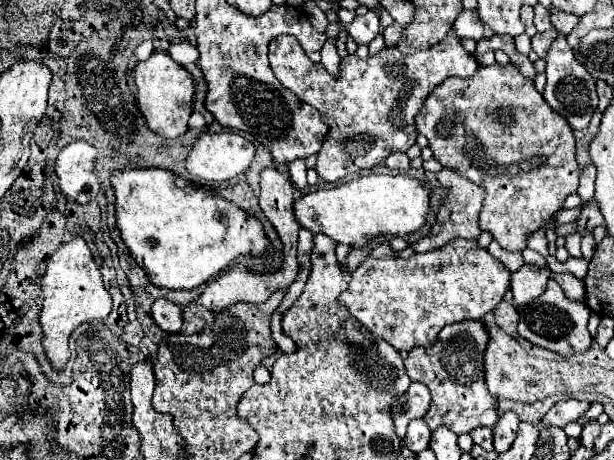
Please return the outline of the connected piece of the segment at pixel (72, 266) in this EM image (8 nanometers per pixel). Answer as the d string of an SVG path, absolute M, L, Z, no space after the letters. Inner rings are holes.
M75 235L69 241L65 241L55 251L55 255L47 261L47 271L41 279L41 289L43 289L41 295L43 307L41 307L39 321L45 335L43 345L53 367L63 369L69 359L67 339L73 333L73 329L85 321L105 319L111 313L111 295L107 293L101 273L95 265L93 253L81 235Z

